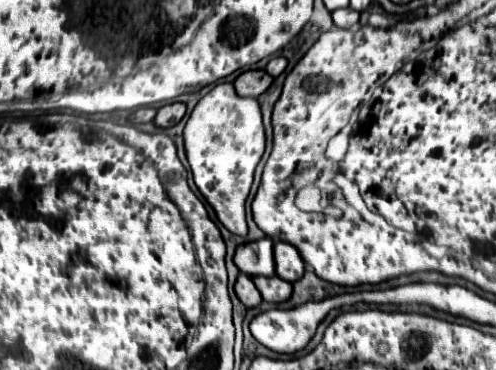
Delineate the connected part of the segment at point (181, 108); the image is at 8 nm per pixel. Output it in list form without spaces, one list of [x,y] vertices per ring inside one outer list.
[[[170,103],[170,105],[160,107],[154,123],[158,127],[172,127],[184,117],[184,113],[186,113],[186,105],[184,103]]]

